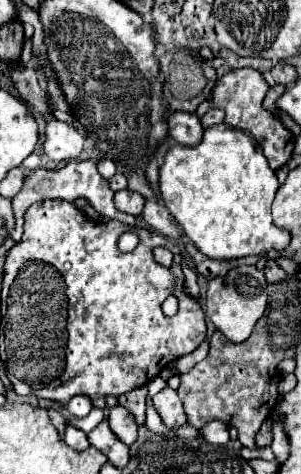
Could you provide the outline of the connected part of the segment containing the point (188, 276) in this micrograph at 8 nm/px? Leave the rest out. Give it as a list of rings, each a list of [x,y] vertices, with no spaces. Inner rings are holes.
[[[185,261],[181,262],[182,271],[185,276],[184,288],[187,293],[193,295],[193,299],[199,299],[199,286],[197,283],[198,274],[193,271]]]

